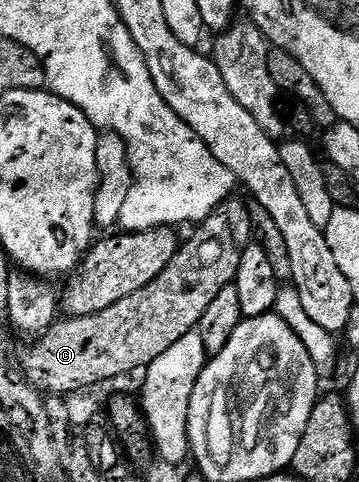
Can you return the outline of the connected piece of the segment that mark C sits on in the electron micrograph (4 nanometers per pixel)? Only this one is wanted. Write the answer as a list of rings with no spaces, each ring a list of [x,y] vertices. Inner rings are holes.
[[[236,198],[225,199],[218,209],[214,209],[214,213],[206,216],[203,223],[193,230],[196,232],[185,243],[183,240],[179,244],[170,265],[166,265],[166,269],[162,269],[160,276],[150,281],[150,285],[138,289],[138,293],[130,293],[130,297],[122,297],[118,305],[110,305],[110,309],[102,309],[102,313],[94,313],[90,317],[57,318],[52,327],[39,336],[32,343],[33,347],[25,353],[22,362],[24,378],[41,393],[69,397],[74,391],[84,391],[107,379],[120,379],[131,371],[145,369],[156,357],[161,357],[170,345],[177,344],[186,333],[197,330],[202,313],[206,313],[210,301],[214,301],[222,289],[235,284],[238,265],[242,265],[242,251],[254,239],[248,203]]]

